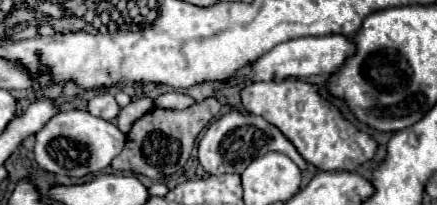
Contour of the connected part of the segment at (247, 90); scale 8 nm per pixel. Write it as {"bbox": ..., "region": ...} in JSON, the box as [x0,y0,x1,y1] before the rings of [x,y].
{"bbox":[241,79,377,171],"region":[[[283,79],[283,81],[255,81],[251,85],[245,85],[241,89],[241,105],[247,115],[259,115],[271,125],[275,125],[301,153],[301,157],[315,165],[321,171],[355,171],[359,165],[363,165],[367,159],[373,159],[377,153],[377,141],[365,133],[359,131],[355,125],[347,123],[347,119],[339,113],[339,107],[329,103],[323,95],[321,89],[313,83],[301,81],[301,79]]]}

